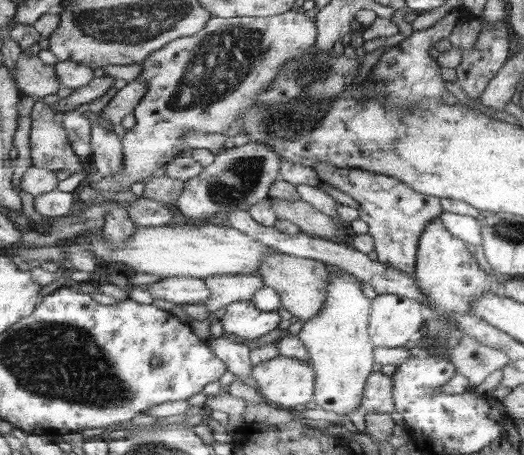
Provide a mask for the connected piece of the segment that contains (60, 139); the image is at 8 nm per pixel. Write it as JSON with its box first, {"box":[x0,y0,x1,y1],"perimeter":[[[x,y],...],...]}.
{"box":[31,99,87,174],"perimeter":[[[36,99],[31,117],[31,157],[34,166],[53,171],[67,170],[70,174],[87,168],[72,148],[62,118],[52,105]]]}

